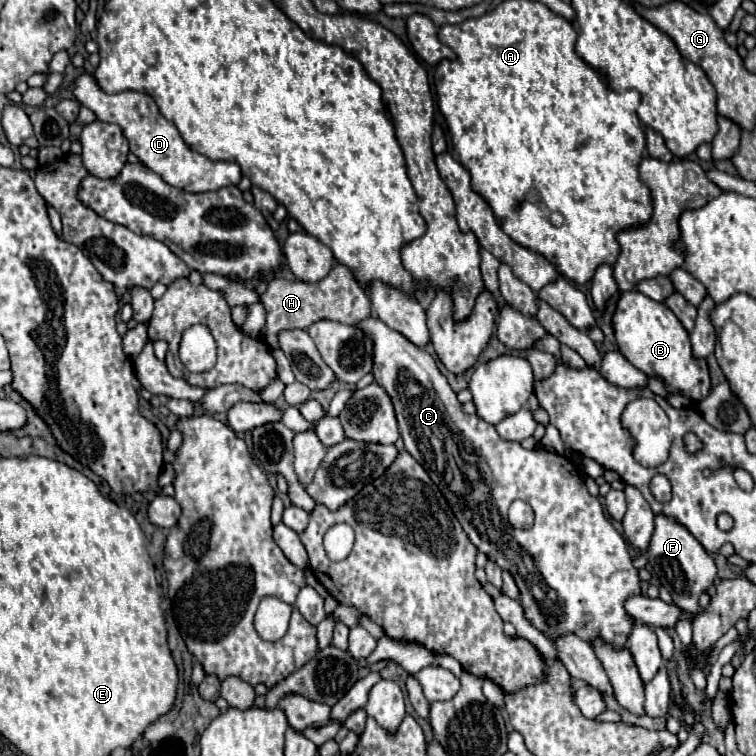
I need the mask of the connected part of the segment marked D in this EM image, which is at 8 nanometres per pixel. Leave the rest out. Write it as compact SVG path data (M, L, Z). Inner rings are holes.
M82 72L74 78L74 96L80 106L90 108L98 120L118 124L130 142L130 152L170 186L186 192L214 192L226 186L236 186L242 180L242 172L236 162L212 162L206 156L190 150L184 144L178 128L158 112L156 102L148 94L134 90L106 94L92 74Z

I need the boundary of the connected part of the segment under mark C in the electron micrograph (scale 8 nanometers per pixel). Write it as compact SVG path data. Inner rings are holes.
M370 316L356 324L374 342L374 382L386 390L392 398L400 436L404 438L406 450L430 472L430 478L446 496L454 516L462 524L472 544L484 552L500 568L508 570L520 592L524 616L542 632L574 632L584 640L602 636L616 648L622 648L632 622L622 612L622 596L640 594L638 570L628 554L628 544L604 516L598 498L590 496L576 464L546 448L526 450L518 442L502 440L492 424L478 420L478 416L466 416L460 402L438 370L434 358L420 346L406 340L400 332L390 330L382 320ZM512 500L524 500L532 506L536 520L528 530L518 530L508 522L508 506Z

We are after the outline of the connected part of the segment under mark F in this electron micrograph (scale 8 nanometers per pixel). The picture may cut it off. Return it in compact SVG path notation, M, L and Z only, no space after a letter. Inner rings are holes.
M658 514L654 518L654 534L648 546L648 570L658 576L660 584L672 594L674 604L688 614L700 612L698 596L714 582L716 564L702 544L688 532L686 526L676 522L672 516Z

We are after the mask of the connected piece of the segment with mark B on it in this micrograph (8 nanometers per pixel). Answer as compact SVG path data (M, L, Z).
M638 290L622 292L612 316L614 338L618 350L646 376L660 378L670 394L682 394L692 400L702 400L710 392L710 374L706 360L694 360L690 352L690 336L682 328L674 312L664 304L644 296Z

